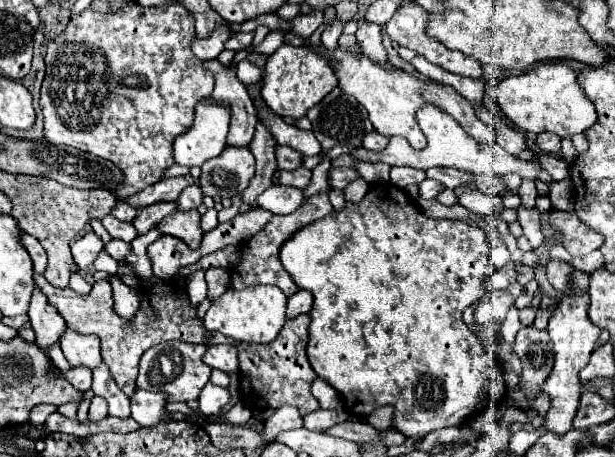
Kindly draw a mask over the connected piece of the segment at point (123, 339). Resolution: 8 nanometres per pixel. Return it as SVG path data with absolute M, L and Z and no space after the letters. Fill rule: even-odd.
M34 273L34 281L40 287L40 291L48 297L52 307L62 315L66 325L78 333L96 333L102 341L102 359L108 365L112 379L116 385L130 397L136 391L136 375L138 375L138 363L146 349L152 345L180 339L188 343L202 343L204 341L204 325L196 317L196 309L190 307L186 291L182 291L180 285L172 283L174 295L172 297L158 297L150 291L142 291L142 305L136 313L134 321L126 321L124 317L116 315L114 311L114 299L112 299L112 287L108 281L96 281L92 285L92 291L88 295L76 293L74 289L66 287L54 287L52 283L46 283L44 275Z

